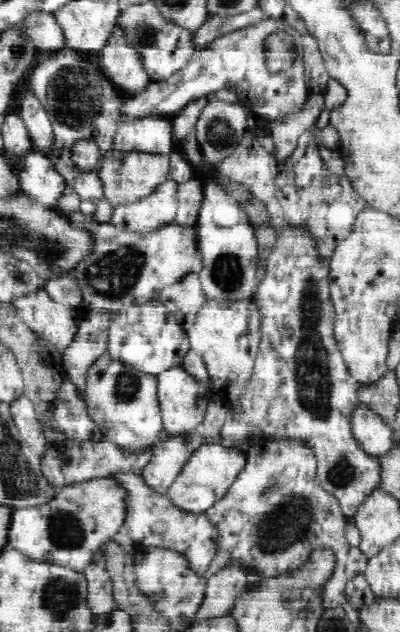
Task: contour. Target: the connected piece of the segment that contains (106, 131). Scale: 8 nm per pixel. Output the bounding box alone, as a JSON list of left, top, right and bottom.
[22,47,127,202]

